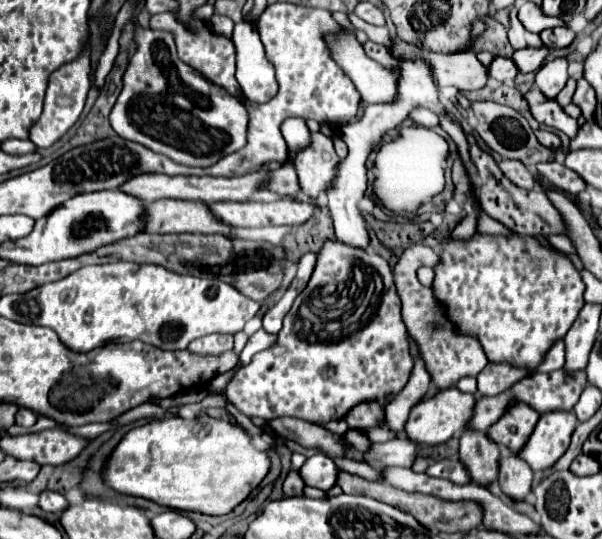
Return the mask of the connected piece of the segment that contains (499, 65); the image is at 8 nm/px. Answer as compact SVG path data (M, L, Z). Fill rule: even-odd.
M496 57L492 61L492 65L488 67L488 71L490 71L490 77L494 77L502 83L510 83L518 75L518 67L510 57Z

